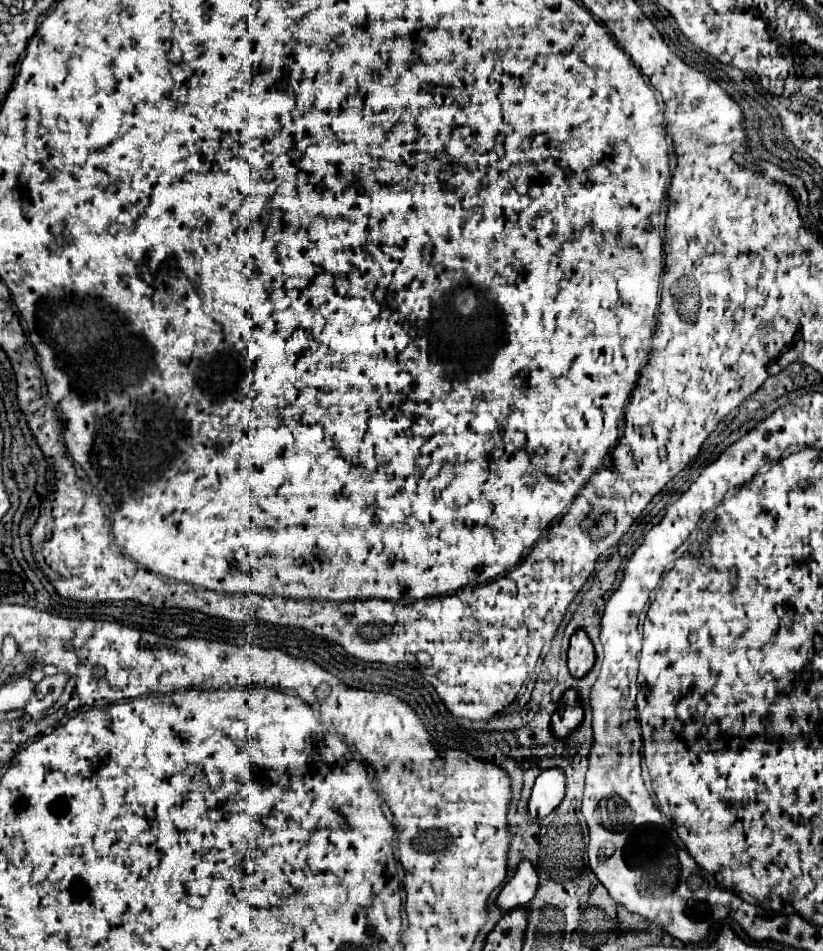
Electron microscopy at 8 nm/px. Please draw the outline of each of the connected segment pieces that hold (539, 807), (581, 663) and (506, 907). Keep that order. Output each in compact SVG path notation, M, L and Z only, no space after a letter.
M550 769L538 775L534 783L534 793L528 801L528 817L536 821L550 815L564 799L564 787L566 787L566 779L564 773L558 769Z
M576 631L570 639L570 649L568 649L568 671L572 677L580 679L584 677L592 667L594 667L596 655L594 647L584 631Z
M522 861L514 873L514 877L504 885L500 895L496 897L496 905L502 913L508 913L516 907L526 905L538 889L538 873L530 861Z

